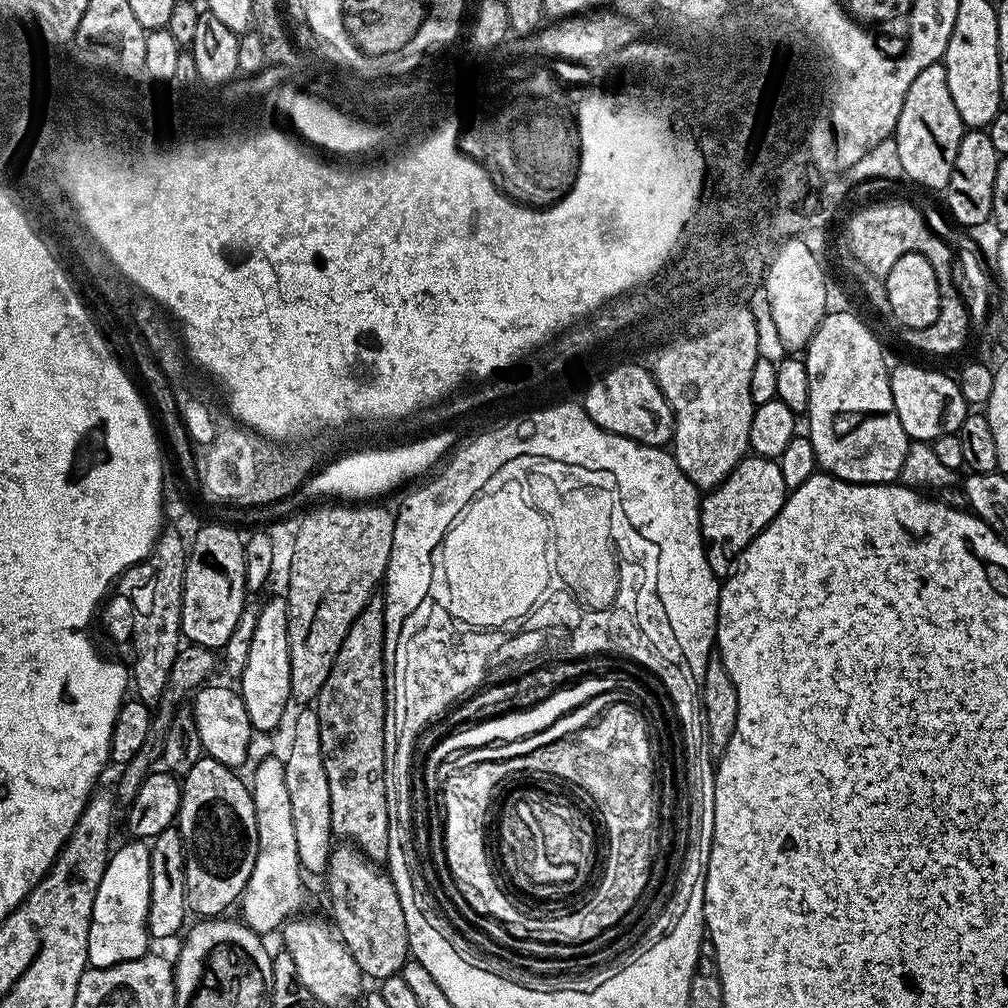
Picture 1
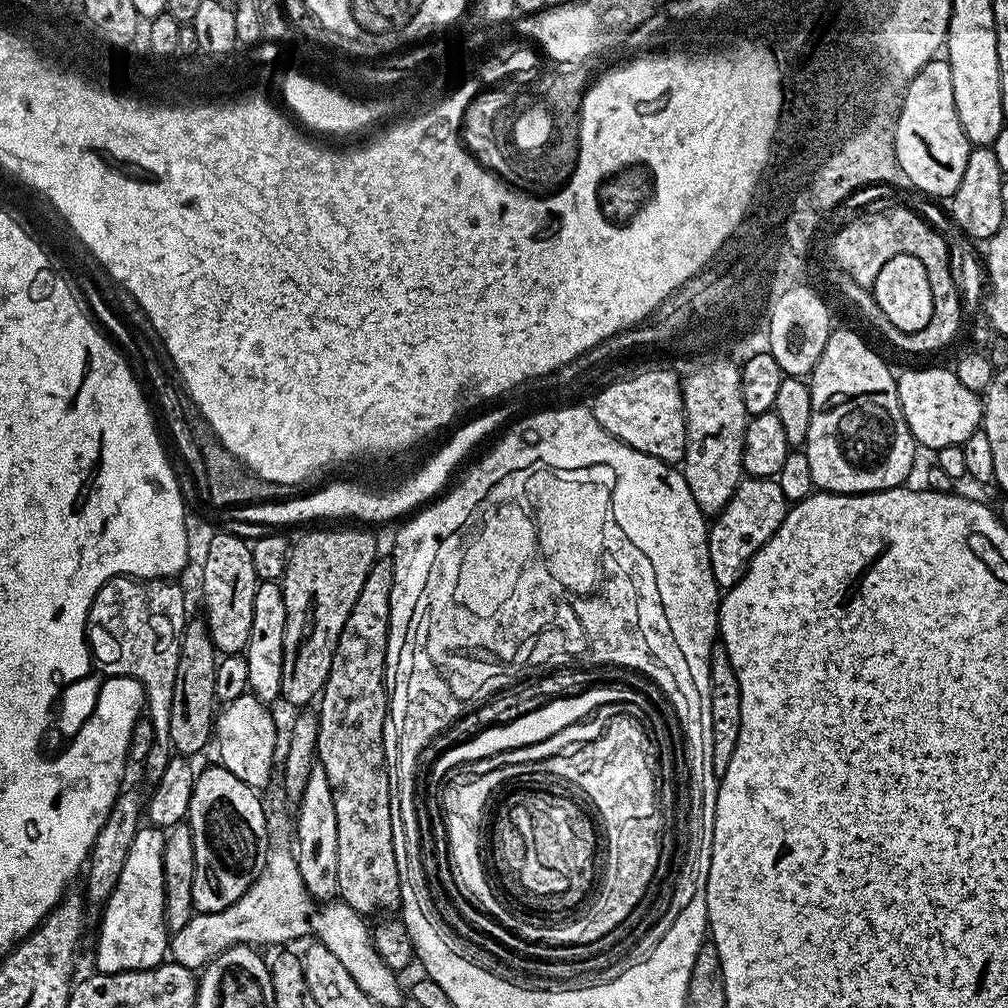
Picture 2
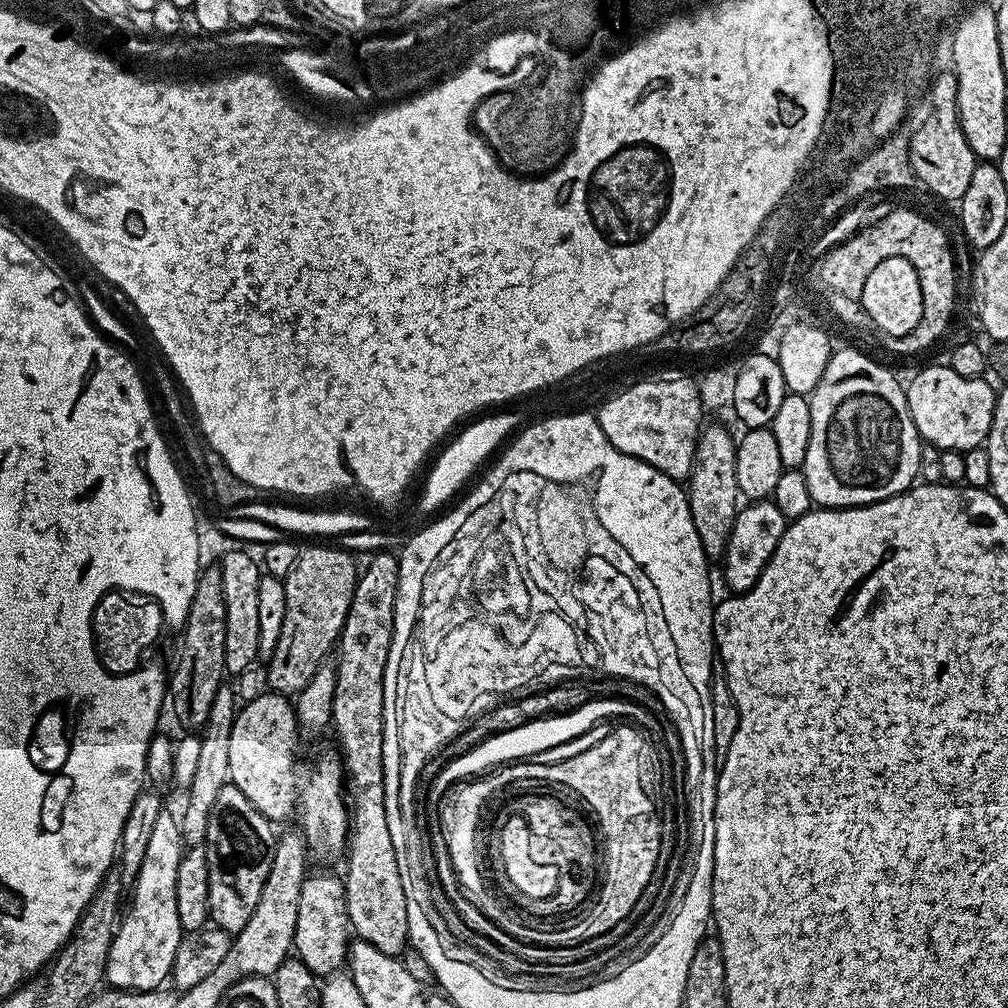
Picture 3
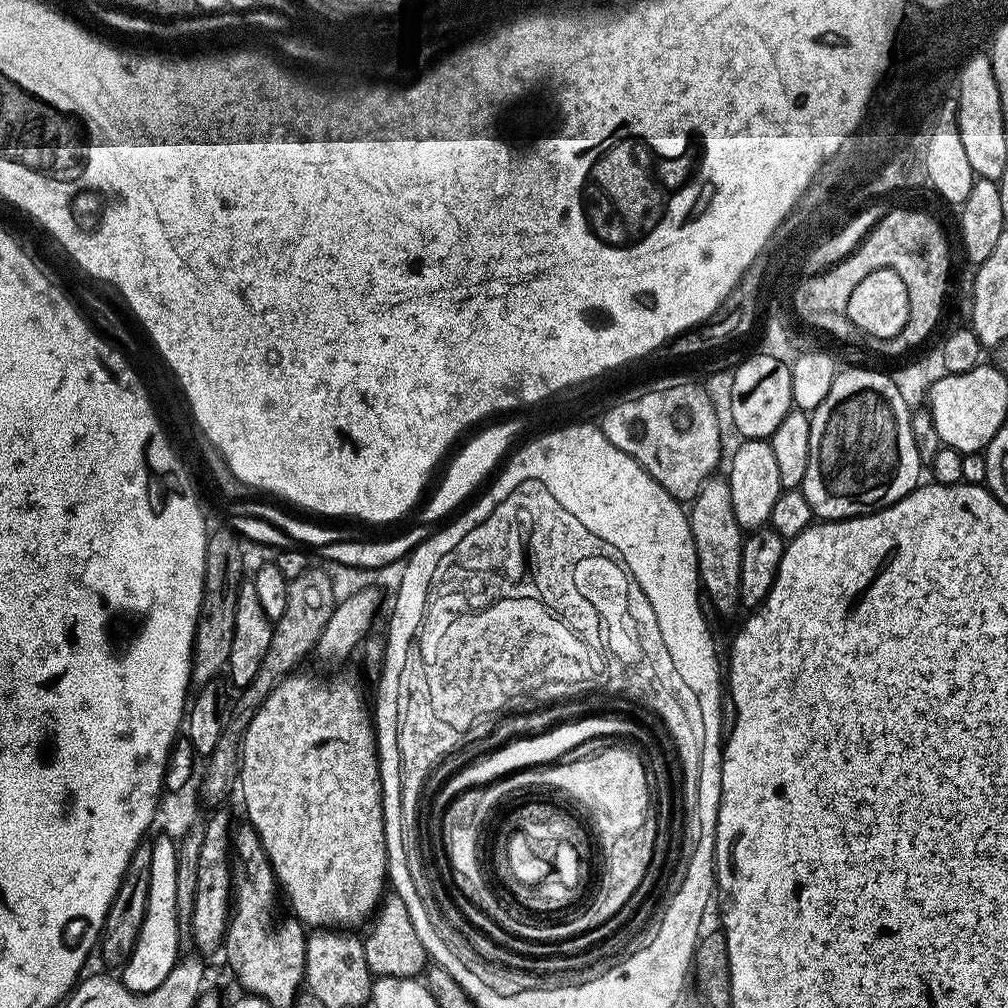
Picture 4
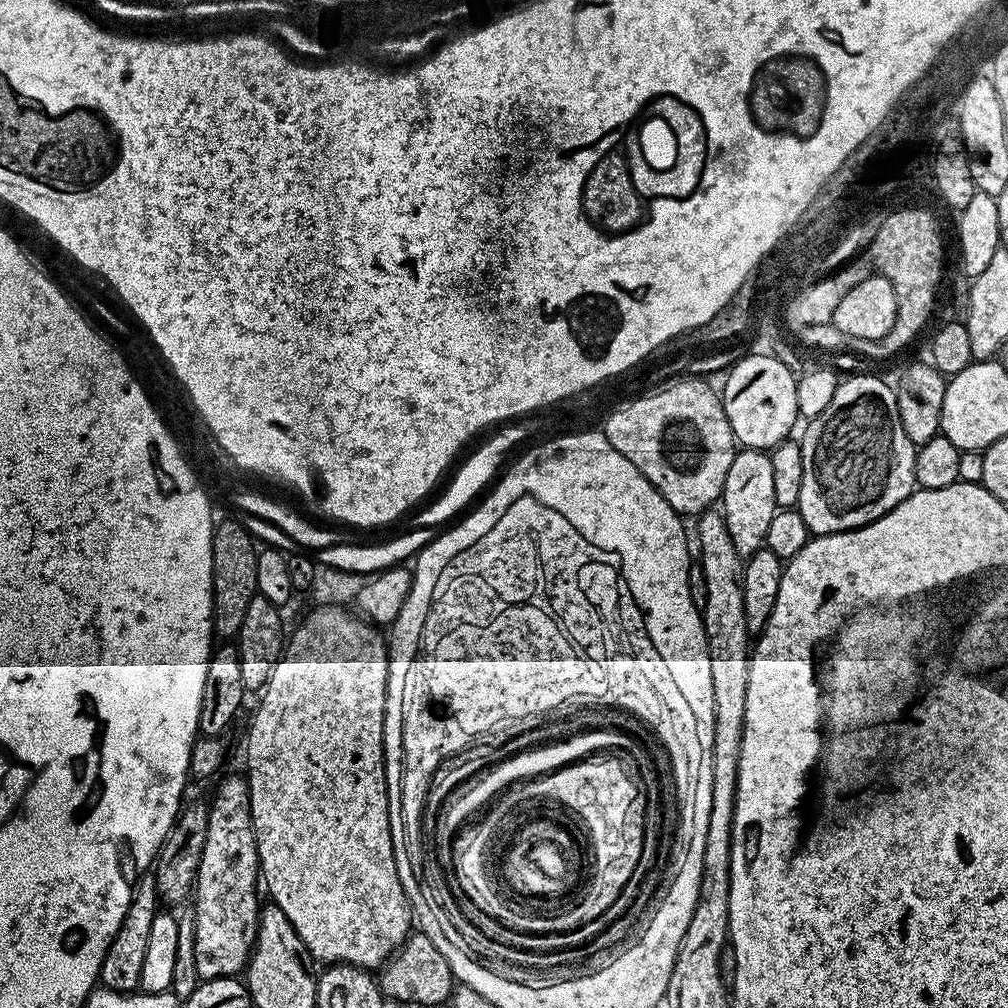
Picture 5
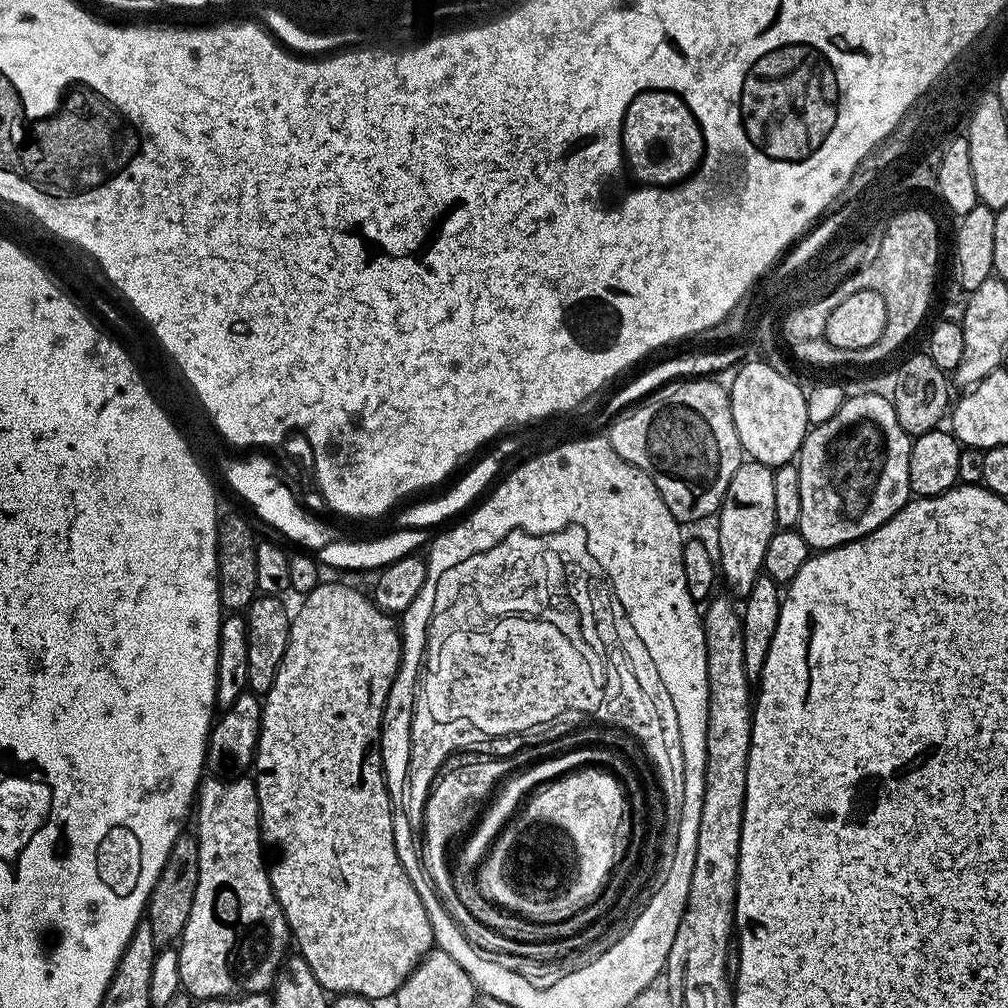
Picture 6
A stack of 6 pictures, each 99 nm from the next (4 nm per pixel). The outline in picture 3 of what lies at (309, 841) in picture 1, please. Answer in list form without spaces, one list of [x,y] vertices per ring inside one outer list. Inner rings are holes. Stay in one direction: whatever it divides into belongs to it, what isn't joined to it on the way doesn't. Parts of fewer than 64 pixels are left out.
[[[309,875],[302,886],[302,902],[298,906],[295,955],[317,977],[327,978],[345,967],[349,951],[350,925],[343,879],[339,875]]]

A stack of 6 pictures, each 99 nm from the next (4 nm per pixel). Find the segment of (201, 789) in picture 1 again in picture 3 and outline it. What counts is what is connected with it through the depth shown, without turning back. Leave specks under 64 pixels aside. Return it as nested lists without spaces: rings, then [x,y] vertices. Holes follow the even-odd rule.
[[[228,782],[218,790],[202,845],[202,855],[208,867],[208,914],[211,923],[235,934],[250,922],[250,914],[262,898],[262,886],[270,874],[270,862],[278,839],[273,821],[266,819],[254,805]]]

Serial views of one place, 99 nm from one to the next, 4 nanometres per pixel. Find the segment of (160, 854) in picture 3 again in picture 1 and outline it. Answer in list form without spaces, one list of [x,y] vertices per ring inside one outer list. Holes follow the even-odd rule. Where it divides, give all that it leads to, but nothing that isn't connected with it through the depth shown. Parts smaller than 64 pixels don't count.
[[[135,838],[127,842],[109,855],[102,882],[98,882],[88,935],[88,963],[93,968],[130,962],[149,951],[150,847]]]

